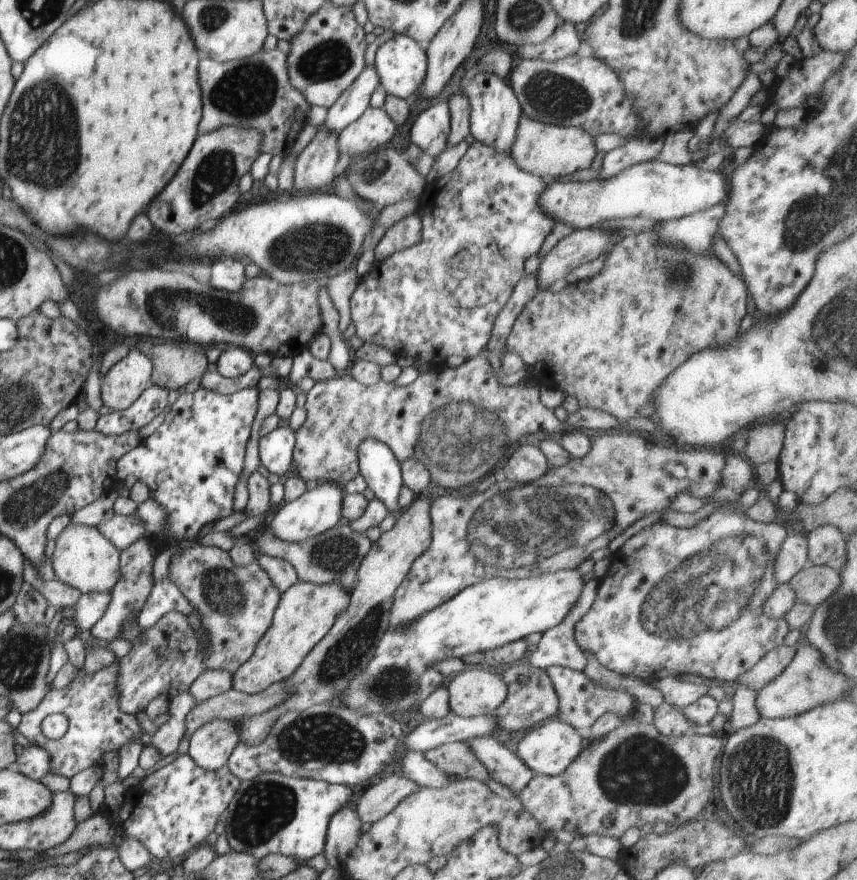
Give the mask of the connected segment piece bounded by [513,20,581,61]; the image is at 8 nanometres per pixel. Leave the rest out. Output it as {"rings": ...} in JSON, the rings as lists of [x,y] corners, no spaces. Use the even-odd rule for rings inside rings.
{"rings":[[[560,20],[554,32],[546,41],[532,46],[530,43],[524,43],[518,52],[514,48],[514,53],[522,59],[544,59],[545,61],[557,61],[570,55],[576,55],[580,48],[579,33],[576,25],[571,22]]]}

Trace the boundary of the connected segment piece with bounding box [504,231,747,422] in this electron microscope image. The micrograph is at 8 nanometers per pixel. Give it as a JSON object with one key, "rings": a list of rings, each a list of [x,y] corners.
{"rings":[[[644,231],[624,237],[615,245],[612,245],[606,252],[602,270],[597,272],[596,276],[591,279],[581,280],[574,284],[568,283],[559,292],[548,289],[539,290],[516,317],[513,328],[506,339],[504,351],[516,353],[523,360],[525,366],[528,366],[528,358],[530,358],[530,366],[532,368],[538,366],[538,376],[542,376],[542,378],[552,376],[556,380],[558,388],[565,390],[566,394],[574,396],[578,400],[580,407],[592,407],[604,411],[620,422],[642,416],[650,418],[654,414],[652,394],[664,382],[666,376],[670,376],[682,362],[686,362],[690,356],[694,356],[702,348],[710,348],[710,344],[726,344],[726,342],[734,340],[734,336],[738,332],[738,326],[746,316],[746,295],[747,286],[745,280],[730,271],[724,261],[718,259],[714,253],[699,255],[686,247],[668,247],[666,243],[659,242],[659,238],[653,231]]]}

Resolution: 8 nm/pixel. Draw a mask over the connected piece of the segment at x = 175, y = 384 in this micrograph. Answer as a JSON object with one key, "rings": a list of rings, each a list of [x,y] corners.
{"rings":[[[142,340],[136,348],[152,361],[152,384],[170,391],[182,389],[190,381],[200,382],[209,364],[206,344]]]}

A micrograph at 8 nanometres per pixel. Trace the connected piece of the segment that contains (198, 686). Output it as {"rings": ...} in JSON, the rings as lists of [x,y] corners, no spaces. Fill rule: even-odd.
{"rings":[[[213,670],[203,672],[190,685],[189,692],[197,703],[224,694],[233,688],[233,675],[230,671]]]}

